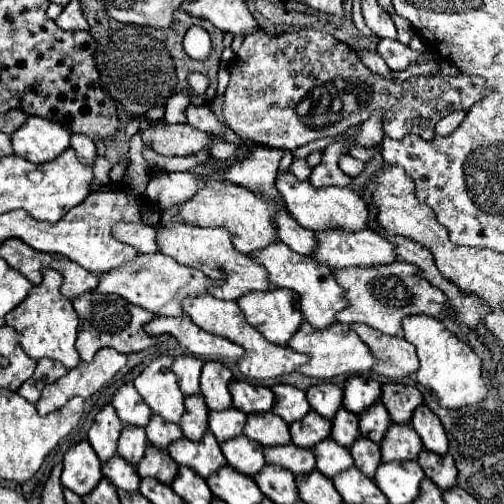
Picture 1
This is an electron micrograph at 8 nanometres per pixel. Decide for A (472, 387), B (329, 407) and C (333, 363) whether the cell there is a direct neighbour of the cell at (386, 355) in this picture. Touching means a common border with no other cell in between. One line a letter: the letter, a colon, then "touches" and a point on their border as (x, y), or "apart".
A: touches (415, 350)
B: apart
C: touches (366, 345)

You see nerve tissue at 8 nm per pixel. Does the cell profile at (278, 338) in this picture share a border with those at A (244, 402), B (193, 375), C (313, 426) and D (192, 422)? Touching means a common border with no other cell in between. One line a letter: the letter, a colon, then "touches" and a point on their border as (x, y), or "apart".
A: apart
B: apart
C: apart
D: apart

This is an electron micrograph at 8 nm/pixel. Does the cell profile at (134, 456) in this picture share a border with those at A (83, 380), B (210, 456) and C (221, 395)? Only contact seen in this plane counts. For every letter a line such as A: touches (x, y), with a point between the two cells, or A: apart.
A: apart
B: apart
C: apart

